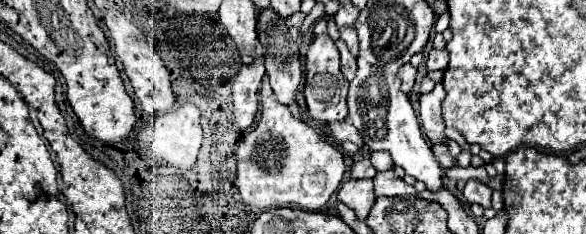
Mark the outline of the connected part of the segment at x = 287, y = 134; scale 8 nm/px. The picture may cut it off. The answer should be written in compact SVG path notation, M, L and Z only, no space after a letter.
M265 76L261 86L261 120L245 134L237 148L237 188L243 200L261 210L273 206L321 210L341 184L343 176L343 154L311 130L311 126L297 120L289 108L275 102L275 94Z

